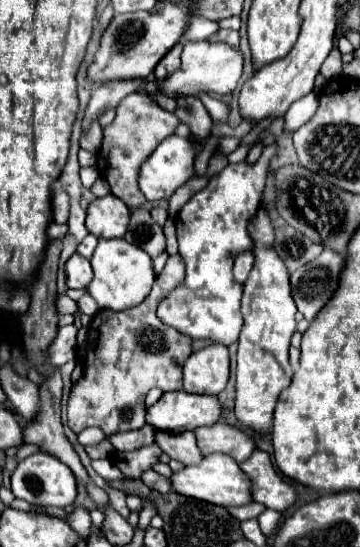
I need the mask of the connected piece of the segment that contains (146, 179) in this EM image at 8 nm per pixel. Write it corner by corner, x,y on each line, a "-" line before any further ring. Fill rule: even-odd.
179,135
167,137
141,165
139,185
141,185
143,195
151,201
167,201
171,193
175,193
181,185
185,185
191,177
195,177
195,157
197,157
197,149
193,147
189,139
179,137

